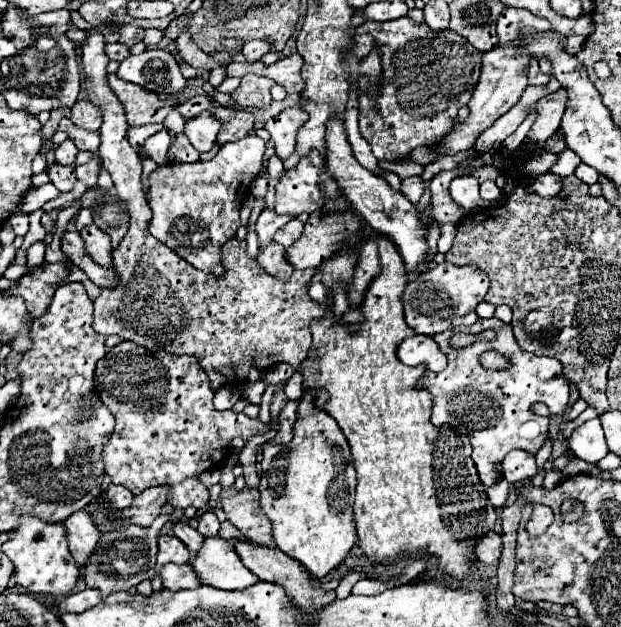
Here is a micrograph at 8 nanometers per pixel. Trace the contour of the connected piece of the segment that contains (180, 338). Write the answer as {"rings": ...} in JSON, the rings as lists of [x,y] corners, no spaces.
{"rings":[[[98,31],[86,33],[88,41],[82,45],[82,67],[86,73],[86,89],[88,97],[94,105],[98,105],[104,113],[104,123],[100,127],[102,145],[98,149],[102,157],[102,165],[110,173],[118,197],[128,209],[130,229],[118,249],[114,249],[114,271],[118,275],[118,285],[114,289],[102,289],[100,297],[94,301],[94,329],[102,335],[118,335],[124,341],[134,341],[150,351],[164,349],[172,355],[192,355],[198,359],[198,365],[206,371],[210,379],[210,387],[218,391],[226,385],[242,385],[246,383],[248,371],[252,367],[266,371],[276,363],[288,363],[294,369],[308,357],[312,345],[310,323],[326,315],[326,305],[316,303],[308,297],[308,285],[316,273],[316,269],[294,271],[286,281],[278,281],[270,273],[266,273],[260,263],[246,253],[246,239],[232,239],[222,249],[222,261],[226,265],[226,273],[222,277],[212,277],[194,269],[190,263],[182,261],[174,251],[166,249],[156,237],[148,233],[148,221],[152,219],[152,211],[148,207],[146,195],[140,185],[142,163],[138,159],[136,149],[128,143],[128,123],[124,117],[122,103],[114,93],[110,93],[106,85],[106,65],[108,57],[104,53],[104,37]]]}

